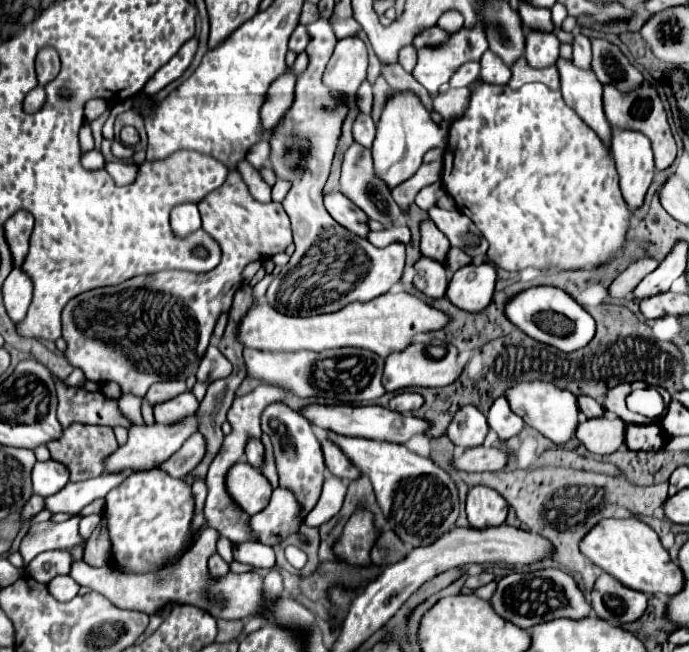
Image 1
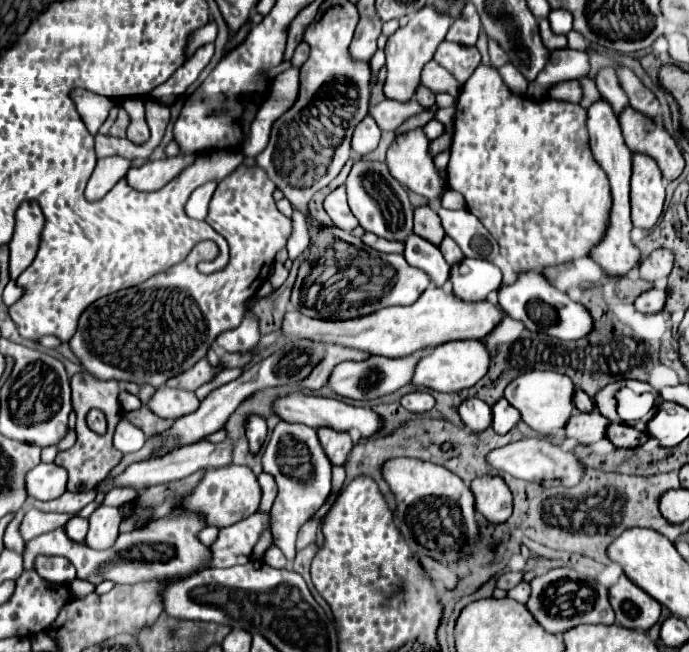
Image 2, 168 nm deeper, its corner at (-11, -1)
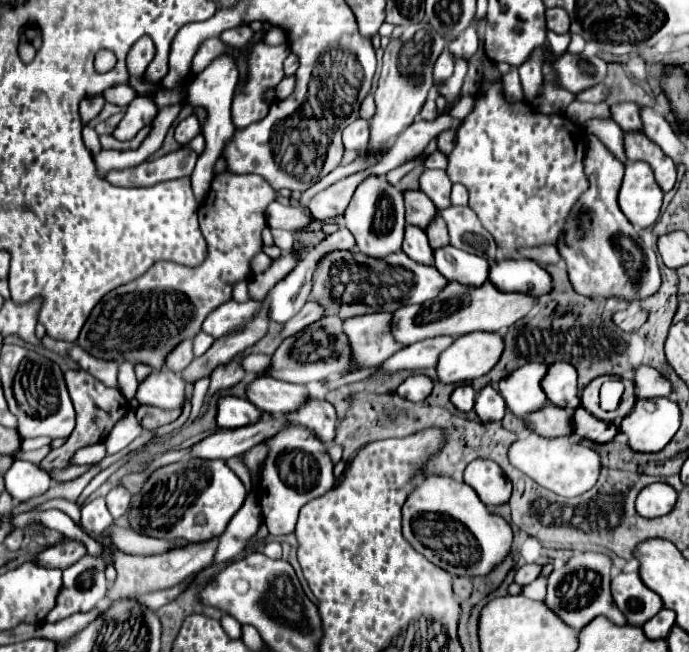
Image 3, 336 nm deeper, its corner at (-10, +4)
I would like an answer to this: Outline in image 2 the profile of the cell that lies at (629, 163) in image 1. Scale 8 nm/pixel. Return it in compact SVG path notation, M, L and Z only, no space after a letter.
M633 154L631 176L631 218L633 226L653 228L663 212L665 186L659 166L651 156Z

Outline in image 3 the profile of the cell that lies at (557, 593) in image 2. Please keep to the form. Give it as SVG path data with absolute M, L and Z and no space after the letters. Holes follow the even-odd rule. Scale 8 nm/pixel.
M578 553L564 567L554 569L548 577L548 595L546 605L560 615L560 619L570 625L574 631L580 631L594 617L604 615L616 625L626 625L626 617L618 611L612 595L610 595L610 569L612 559L604 553ZM560 587L560 597L558 597Z

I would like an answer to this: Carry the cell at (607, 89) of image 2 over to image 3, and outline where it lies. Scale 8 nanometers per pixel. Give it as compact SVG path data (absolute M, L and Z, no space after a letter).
M622 103L612 107L612 119L622 127L622 131L642 131L640 109L634 103Z

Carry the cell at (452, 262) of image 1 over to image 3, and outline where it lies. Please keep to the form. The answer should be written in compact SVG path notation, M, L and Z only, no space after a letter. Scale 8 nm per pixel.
M436 215L430 221L430 227L426 227L426 235L430 239L430 247L432 249L448 245L448 229L446 229L446 223L444 223L444 219L440 215Z

